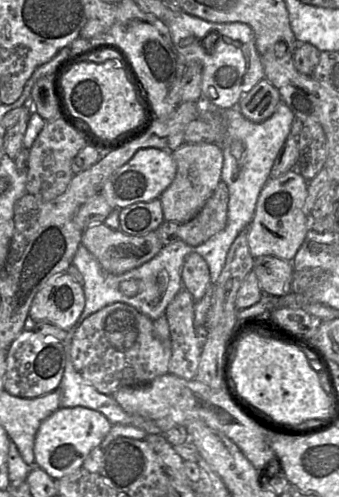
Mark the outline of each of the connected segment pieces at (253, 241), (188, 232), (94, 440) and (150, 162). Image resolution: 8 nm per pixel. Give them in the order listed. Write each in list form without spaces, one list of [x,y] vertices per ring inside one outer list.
[[[297,170],[269,179],[261,190],[254,217],[248,226],[248,247],[252,257],[275,256],[292,262],[310,230],[310,215],[304,211],[308,182]]]
[[[220,181],[200,212],[190,221],[179,224],[178,239],[190,246],[198,246],[224,230],[227,224],[229,190]]]
[[[59,408],[39,426],[34,441],[35,466],[58,480],[83,467],[87,455],[100,446],[113,425],[100,412],[85,408]]]
[[[144,148],[122,167],[117,169],[104,183],[101,195],[114,209],[122,209],[138,202],[148,202],[160,198],[176,176],[176,163],[172,152],[157,148]]]

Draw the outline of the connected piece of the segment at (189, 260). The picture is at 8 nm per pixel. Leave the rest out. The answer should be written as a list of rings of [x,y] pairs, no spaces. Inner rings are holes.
[[[198,253],[188,254],[181,271],[183,287],[189,291],[195,301],[205,295],[210,281],[210,270],[205,259]]]

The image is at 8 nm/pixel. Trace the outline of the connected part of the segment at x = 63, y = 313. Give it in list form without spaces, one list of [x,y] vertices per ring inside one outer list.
[[[64,272],[49,279],[37,292],[31,304],[29,316],[35,322],[48,322],[63,330],[69,330],[77,322],[84,308],[83,286],[78,284],[67,272]]]

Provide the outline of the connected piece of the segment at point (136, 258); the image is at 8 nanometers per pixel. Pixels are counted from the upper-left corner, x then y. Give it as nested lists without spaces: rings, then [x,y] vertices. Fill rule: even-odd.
[[[94,224],[83,231],[83,245],[108,273],[118,275],[137,268],[152,260],[163,248],[156,231],[142,236],[125,234],[121,230],[112,230],[106,224]]]

